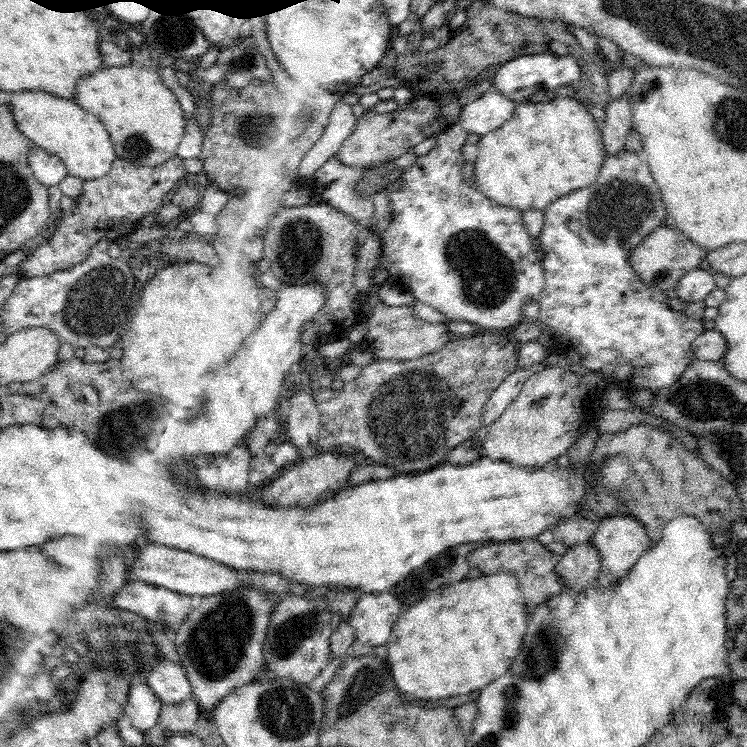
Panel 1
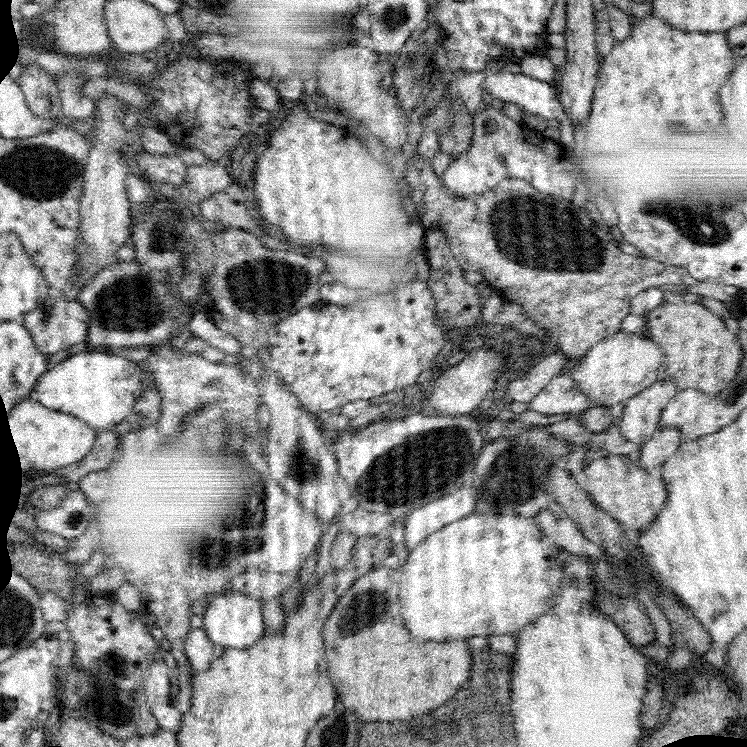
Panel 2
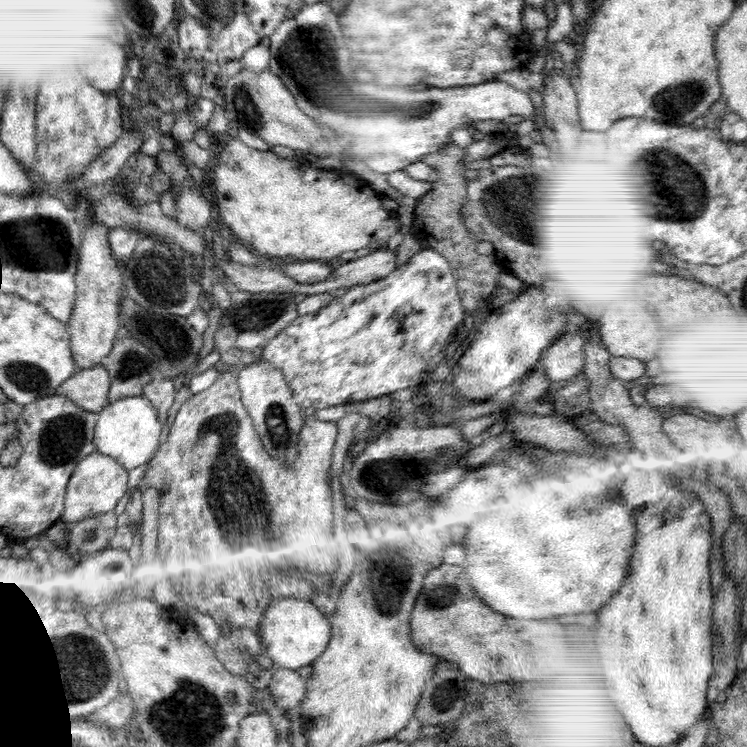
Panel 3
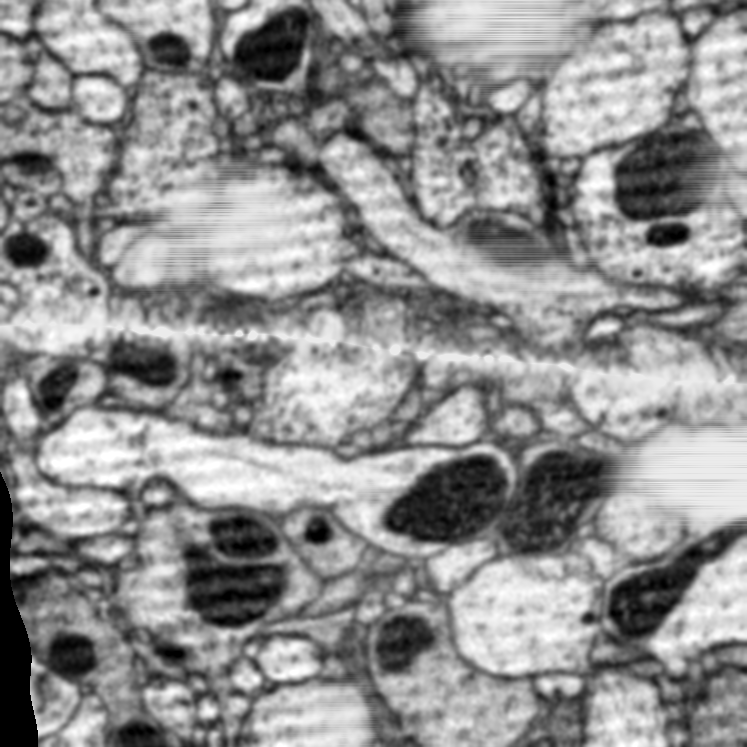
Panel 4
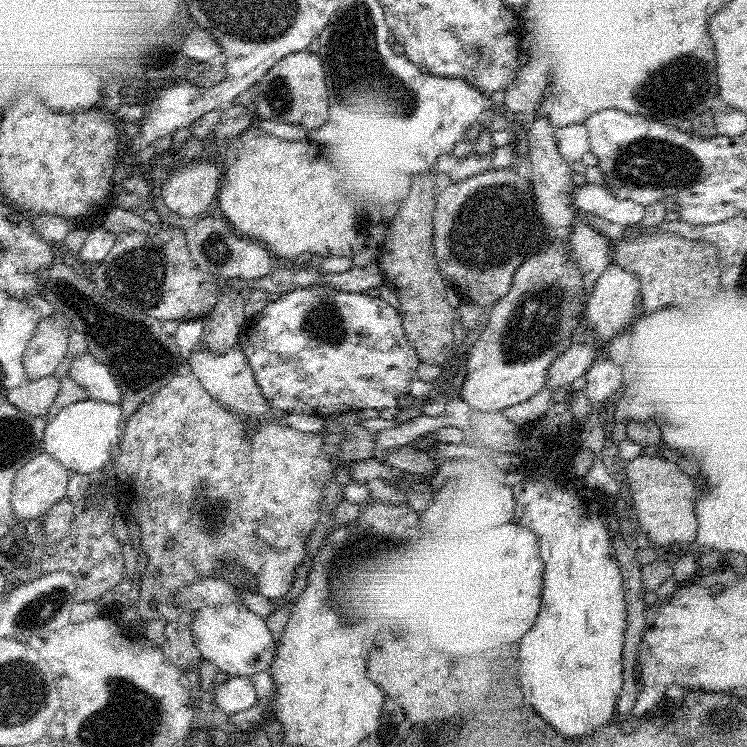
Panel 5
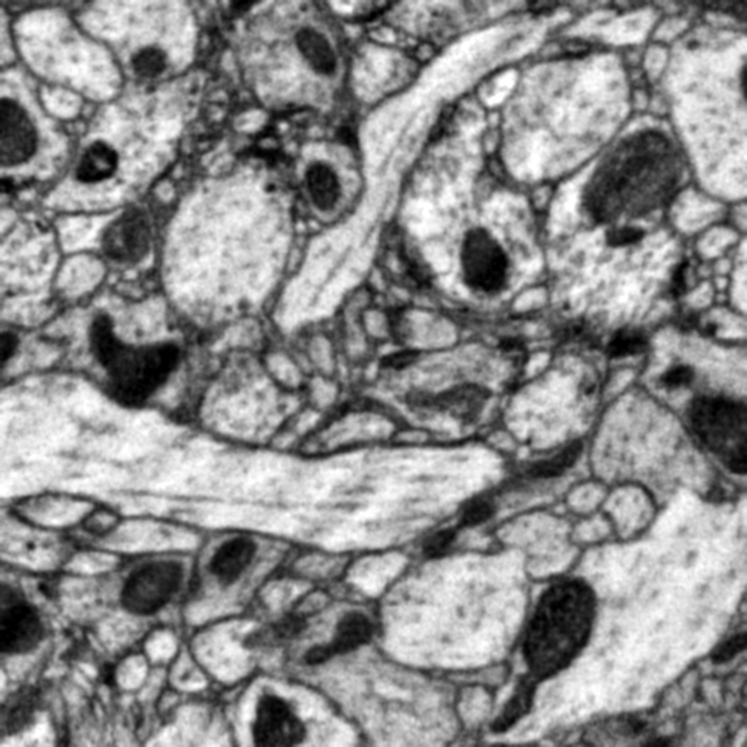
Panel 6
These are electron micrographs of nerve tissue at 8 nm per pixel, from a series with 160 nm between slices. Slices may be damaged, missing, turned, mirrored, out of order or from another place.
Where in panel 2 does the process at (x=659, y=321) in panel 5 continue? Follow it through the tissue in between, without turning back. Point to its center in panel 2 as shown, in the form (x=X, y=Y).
(x=639, y=420)

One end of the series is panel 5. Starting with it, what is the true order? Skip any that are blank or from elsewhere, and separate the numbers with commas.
5, 3, 2, 4, 6, 1

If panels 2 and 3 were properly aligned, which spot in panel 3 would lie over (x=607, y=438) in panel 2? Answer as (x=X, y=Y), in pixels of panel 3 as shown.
(x=654, y=403)

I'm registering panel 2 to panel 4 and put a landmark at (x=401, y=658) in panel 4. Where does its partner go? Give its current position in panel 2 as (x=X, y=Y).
(x=352, y=628)

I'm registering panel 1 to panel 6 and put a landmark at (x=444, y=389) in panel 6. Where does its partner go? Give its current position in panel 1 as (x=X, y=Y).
(x=419, y=406)

